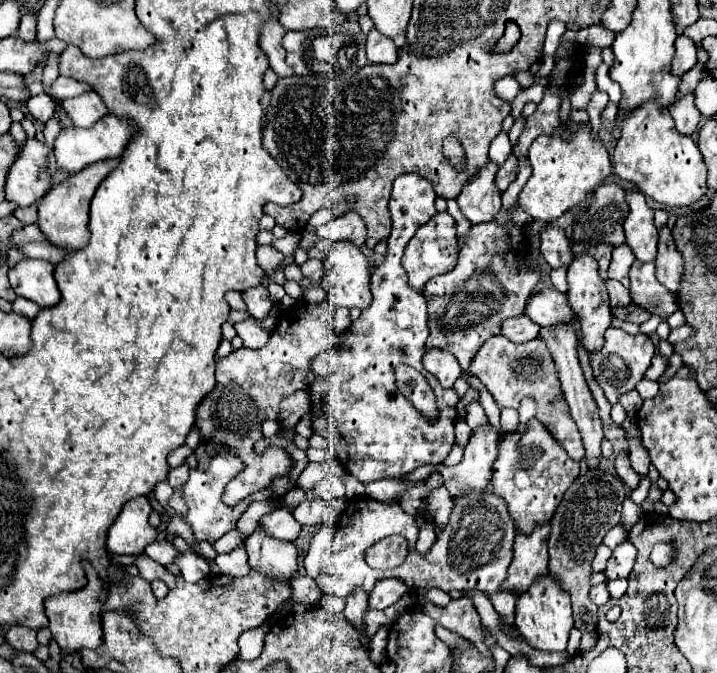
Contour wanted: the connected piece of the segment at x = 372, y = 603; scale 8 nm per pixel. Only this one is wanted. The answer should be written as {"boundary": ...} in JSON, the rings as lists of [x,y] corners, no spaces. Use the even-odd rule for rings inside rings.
{"boundary":[[[387,578],[379,580],[369,594],[369,608],[387,608],[389,604],[395,604],[403,594],[409,592],[409,586],[405,582],[399,582],[399,578]]]}

